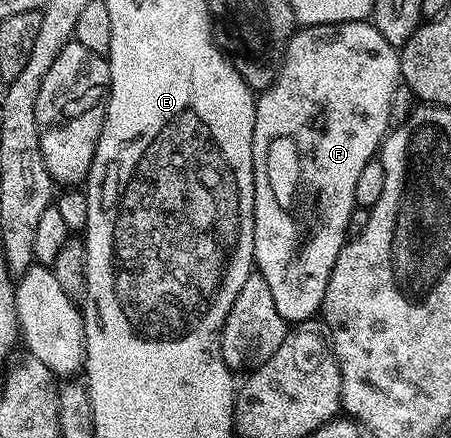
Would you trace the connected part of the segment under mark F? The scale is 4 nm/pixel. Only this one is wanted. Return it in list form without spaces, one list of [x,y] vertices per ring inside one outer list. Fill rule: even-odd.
[[[343,21],[342,23],[334,23],[333,25],[306,25],[297,28],[293,35],[287,41],[284,48],[280,68],[276,71],[276,77],[273,78],[271,84],[256,97],[256,114],[254,115],[254,143],[252,144],[252,166],[254,167],[254,265],[258,272],[266,279],[266,287],[270,287],[270,295],[274,299],[274,307],[278,307],[278,315],[282,315],[282,319],[289,323],[308,323],[313,320],[312,316],[321,312],[324,295],[326,293],[326,283],[330,279],[330,271],[334,267],[334,263],[338,259],[340,249],[344,246],[348,237],[348,224],[350,223],[350,215],[352,210],[357,208],[354,199],[354,187],[358,183],[358,174],[362,172],[362,167],[366,167],[366,163],[373,160],[377,156],[378,150],[381,148],[382,142],[388,136],[390,128],[388,120],[390,119],[391,100],[394,98],[395,89],[402,84],[400,76],[400,54],[397,46],[386,43],[386,39],[382,39],[382,35],[368,21]]]

